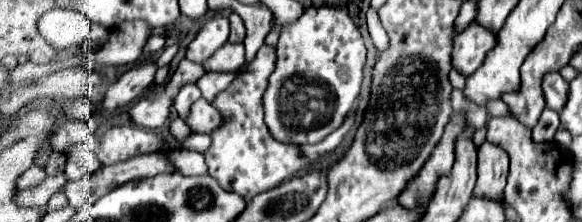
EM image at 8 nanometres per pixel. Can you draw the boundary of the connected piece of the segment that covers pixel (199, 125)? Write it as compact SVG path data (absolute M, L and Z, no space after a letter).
M201 97L199 101L195 101L191 105L191 111L189 111L185 123L195 133L211 133L213 129L217 129L223 123L223 119L221 119L219 111L207 99Z

